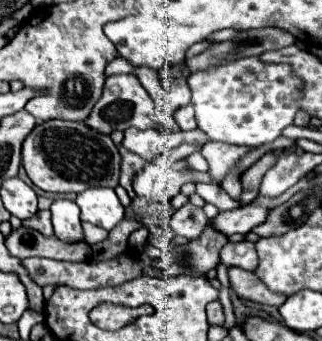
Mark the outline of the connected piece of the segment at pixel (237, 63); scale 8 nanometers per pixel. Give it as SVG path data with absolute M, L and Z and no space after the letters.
M247 56L197 70L187 78L197 126L209 136L239 146L263 146L281 136L299 112L305 82L289 64L263 62L259 56Z

